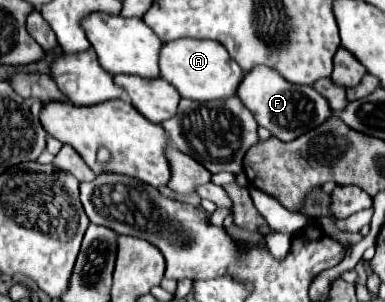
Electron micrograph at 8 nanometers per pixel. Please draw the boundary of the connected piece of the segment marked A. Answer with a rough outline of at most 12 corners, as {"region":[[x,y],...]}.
{"region":[[208,39],[162,43],[160,77],[180,97],[236,95],[244,71]]}

